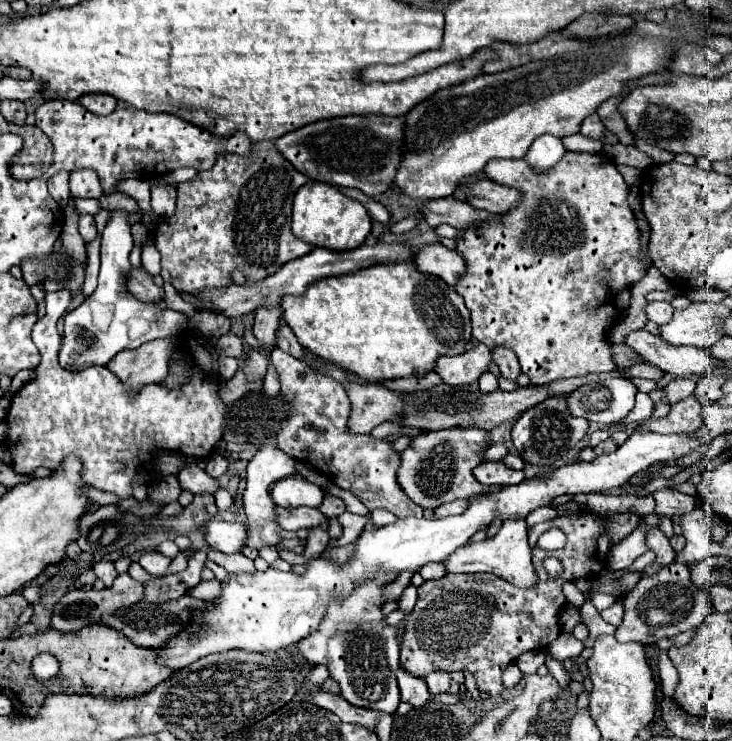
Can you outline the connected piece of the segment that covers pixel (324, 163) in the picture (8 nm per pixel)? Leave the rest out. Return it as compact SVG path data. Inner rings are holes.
M341 117L305 125L273 141L277 151L303 175L339 187L355 187L373 197L383 193L395 175L403 145L403 117Z

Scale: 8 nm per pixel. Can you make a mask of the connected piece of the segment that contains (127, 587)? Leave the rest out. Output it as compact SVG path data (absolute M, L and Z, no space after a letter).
M128 573L117 575L117 579L115 579L115 583L113 583L111 589L103 589L103 591L95 591L95 589L81 589L79 591L79 589L75 589L75 591L69 591L53 607L53 613L51 613L51 629L61 631L61 633L81 631L87 625L99 623L105 613L107 615L115 615L117 609L135 605L137 601L141 601L141 597L143 597L143 583L131 579Z

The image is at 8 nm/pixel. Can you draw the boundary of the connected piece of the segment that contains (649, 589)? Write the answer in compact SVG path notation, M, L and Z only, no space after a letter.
M681 563L663 567L653 577L643 577L623 599L627 609L623 623L617 627L615 637L619 641L637 641L643 645L655 643L661 637L673 637L677 633L697 629L705 615L713 611L705 587L697 587L691 581L691 569Z

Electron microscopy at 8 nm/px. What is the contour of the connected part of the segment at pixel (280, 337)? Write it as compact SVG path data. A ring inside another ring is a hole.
M281 325L277 331L277 347L291 353L297 359L301 359L301 355L303 355L303 347L299 345L297 337L293 335L293 331L287 325Z

